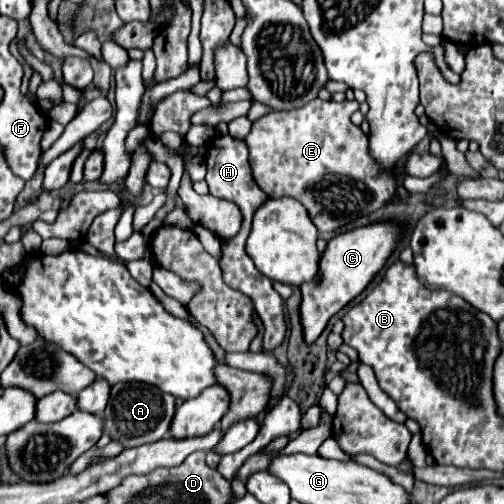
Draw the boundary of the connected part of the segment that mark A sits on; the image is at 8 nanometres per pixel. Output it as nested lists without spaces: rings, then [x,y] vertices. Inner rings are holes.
[[[116,383],[110,391],[110,401],[104,411],[104,431],[112,437],[112,441],[122,443],[124,449],[138,447],[144,443],[160,441],[168,435],[170,421],[174,417],[176,399],[172,395],[164,395],[160,389],[146,383]]]

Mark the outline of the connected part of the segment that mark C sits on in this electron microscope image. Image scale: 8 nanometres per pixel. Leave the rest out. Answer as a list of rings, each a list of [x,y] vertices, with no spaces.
[[[374,223],[368,227],[358,227],[354,231],[336,235],[328,241],[326,251],[318,263],[318,275],[314,281],[302,283],[302,301],[300,301],[300,323],[304,343],[312,345],[318,335],[324,331],[328,319],[336,315],[346,303],[364,291],[370,279],[384,267],[386,259],[394,251],[400,239],[400,227],[394,223]]]

